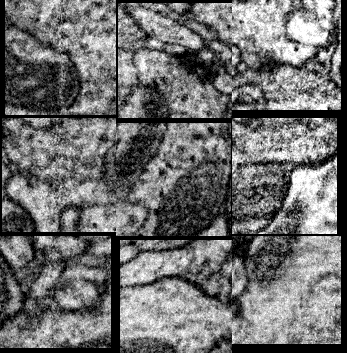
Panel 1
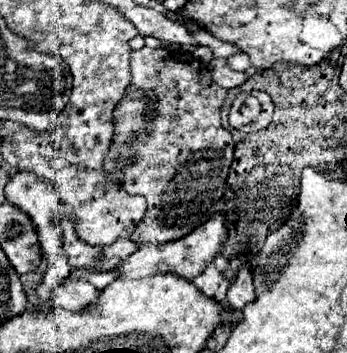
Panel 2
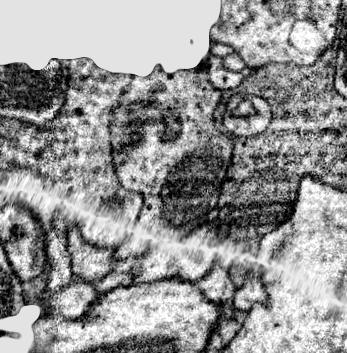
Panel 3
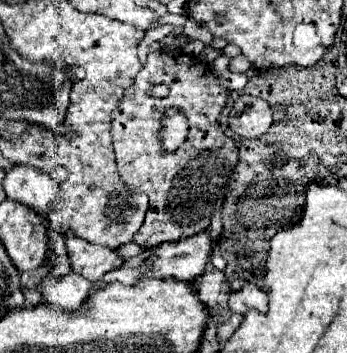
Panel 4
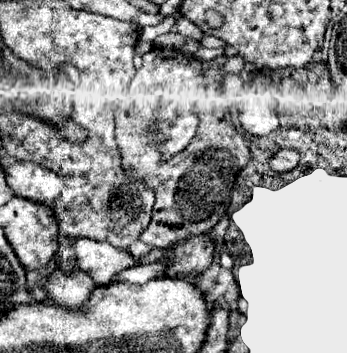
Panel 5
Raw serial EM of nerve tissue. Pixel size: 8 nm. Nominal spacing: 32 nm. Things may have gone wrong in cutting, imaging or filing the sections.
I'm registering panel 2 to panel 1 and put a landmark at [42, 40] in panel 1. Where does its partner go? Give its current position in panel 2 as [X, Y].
[41, 43]

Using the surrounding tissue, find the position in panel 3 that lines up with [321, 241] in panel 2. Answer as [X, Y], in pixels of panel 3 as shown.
[313, 239]

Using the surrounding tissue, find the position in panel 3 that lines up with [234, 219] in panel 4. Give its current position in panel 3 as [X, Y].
[228, 218]

